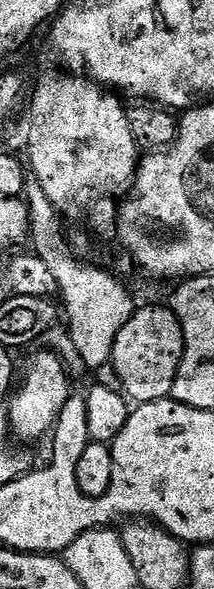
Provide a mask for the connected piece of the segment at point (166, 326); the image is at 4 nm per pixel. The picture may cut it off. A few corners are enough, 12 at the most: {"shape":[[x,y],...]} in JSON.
{"shape":[[135,309],[112,371],[134,404],[169,398],[185,347],[173,309]]}

